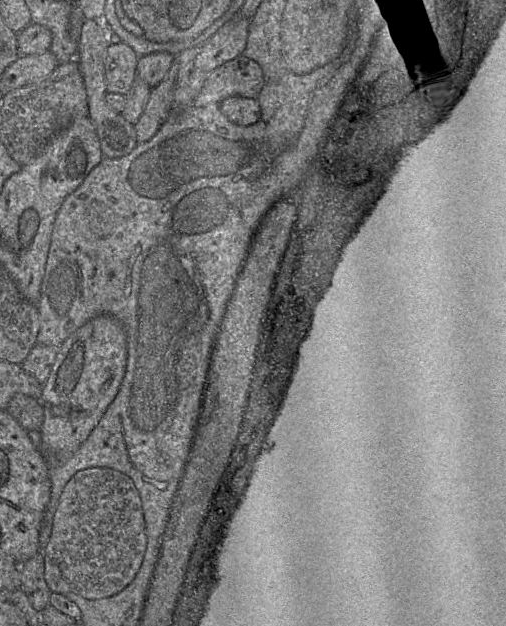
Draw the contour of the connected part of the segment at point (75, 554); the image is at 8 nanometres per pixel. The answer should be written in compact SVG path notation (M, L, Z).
M109 468L81 470L64 487L49 542L42 550L46 584L52 593L74 593L89 600L114 596L134 580L142 565L146 545L141 499L132 479Z

